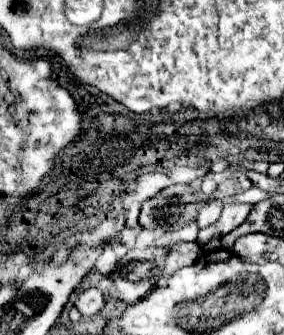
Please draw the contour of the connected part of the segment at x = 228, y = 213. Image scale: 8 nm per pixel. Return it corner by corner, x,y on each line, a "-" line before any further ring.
226,203
224,209
222,209
220,219
218,219
214,225
210,225
210,227
200,229
198,241
204,245
204,243
208,243
216,233
226,235
226,233
234,231
238,225
242,225
242,223
246,221
250,209
252,209
252,205
248,205
248,203

